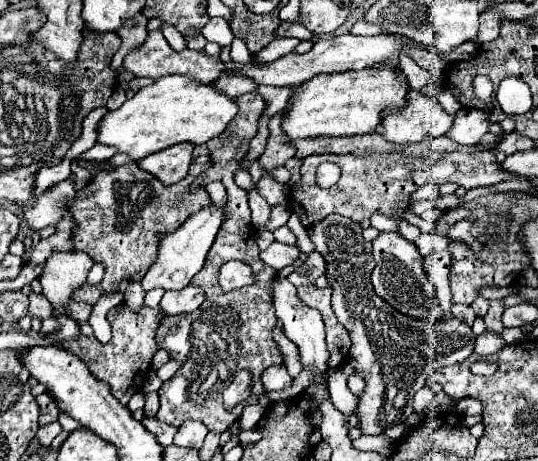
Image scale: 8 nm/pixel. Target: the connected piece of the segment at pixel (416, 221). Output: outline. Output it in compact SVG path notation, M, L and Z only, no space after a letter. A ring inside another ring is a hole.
M453 152L443 156L439 164L427 164L427 162L415 162L403 160L403 156L307 156L301 166L301 180L297 186L291 188L291 210L299 216L301 224L305 228L319 224L329 214L341 214L355 222L369 220L373 212L379 212L383 216L395 216L399 220L405 220L413 226L417 226L421 233L431 234L435 232L433 222L423 221L421 216L413 214L409 210L409 198L411 194L425 186L425 184L445 184L445 182L457 182L463 188L477 188L477 186L491 186L505 178L511 178L511 174L501 172L499 162L495 160L493 152ZM321 162L335 162L341 168L341 178L335 186L329 190L323 190L315 182L315 170Z

